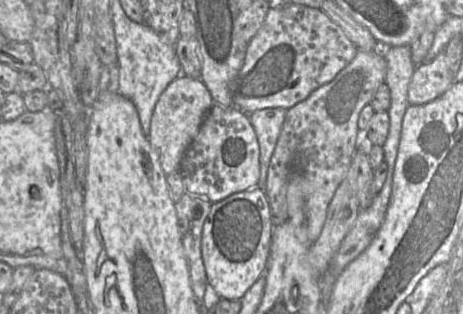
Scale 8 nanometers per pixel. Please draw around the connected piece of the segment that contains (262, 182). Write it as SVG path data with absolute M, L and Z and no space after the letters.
M265 108L254 111L249 120L256 133L259 144L260 178L257 187L265 192L268 169L276 147L287 110Z

